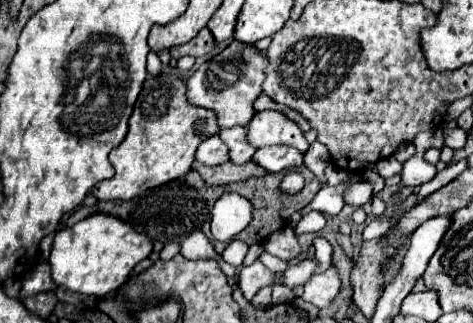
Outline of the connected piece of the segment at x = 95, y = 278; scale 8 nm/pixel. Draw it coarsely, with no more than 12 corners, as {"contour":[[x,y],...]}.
{"contour":[[93,214],[55,234],[53,282],[101,298],[151,254],[147,234]]}

